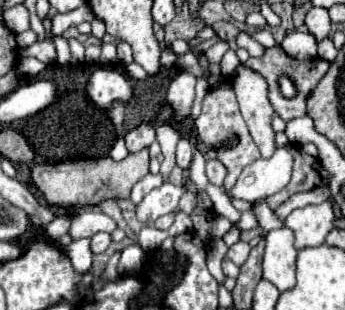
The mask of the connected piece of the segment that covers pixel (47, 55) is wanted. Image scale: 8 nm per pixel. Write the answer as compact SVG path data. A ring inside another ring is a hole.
M46 17L43 20L43 25L46 30L45 39L42 42L36 41L29 47L20 49L19 58L25 58L29 56L36 56L37 59L45 63L46 65L52 64L56 59L56 50L52 43L53 35L51 33L51 19Z

